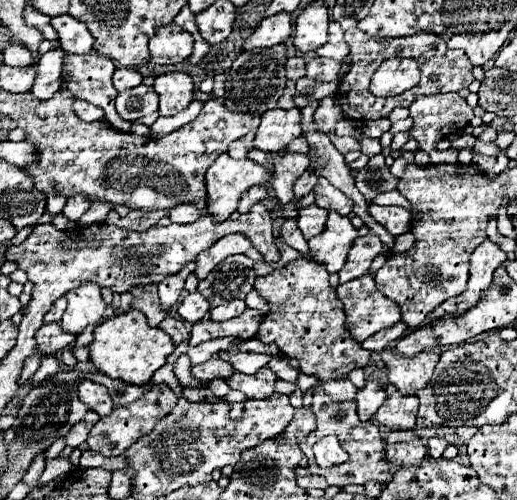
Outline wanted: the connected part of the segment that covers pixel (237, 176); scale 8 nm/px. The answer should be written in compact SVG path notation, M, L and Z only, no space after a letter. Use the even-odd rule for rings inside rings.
M221 154L207 170L207 204L215 220L227 220L239 206L241 194L255 184L267 184L271 170L245 158L235 160Z

